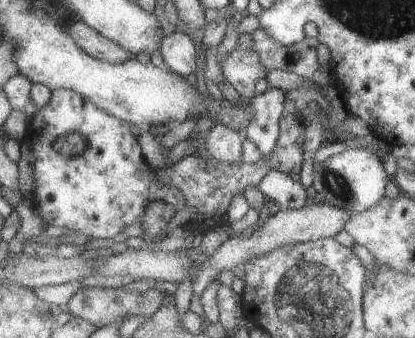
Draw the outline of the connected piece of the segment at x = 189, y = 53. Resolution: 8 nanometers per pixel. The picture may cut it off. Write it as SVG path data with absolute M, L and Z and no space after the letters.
M173 32L161 39L159 54L166 69L173 74L186 78L195 71L195 41L181 32Z

